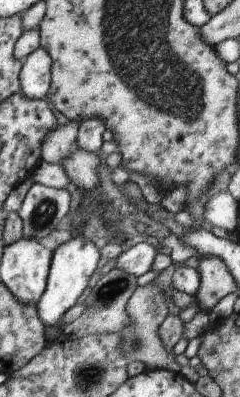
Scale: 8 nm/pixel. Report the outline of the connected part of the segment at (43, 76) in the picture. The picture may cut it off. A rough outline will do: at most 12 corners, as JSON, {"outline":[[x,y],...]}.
{"outline":[[41,47],[21,62],[19,90],[27,100],[47,94],[51,58]]}

